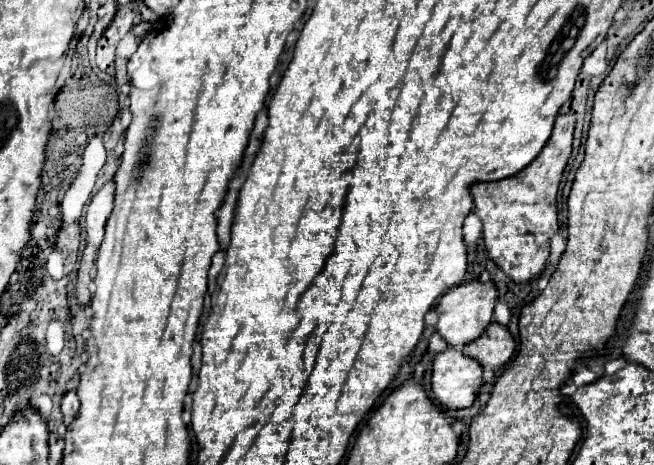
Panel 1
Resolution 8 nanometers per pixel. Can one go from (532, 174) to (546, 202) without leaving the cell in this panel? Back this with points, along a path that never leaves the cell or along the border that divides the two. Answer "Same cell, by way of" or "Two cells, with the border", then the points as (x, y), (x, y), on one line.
Same cell, by way of (539, 189)

